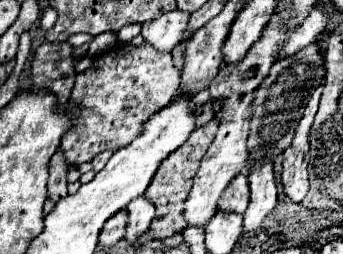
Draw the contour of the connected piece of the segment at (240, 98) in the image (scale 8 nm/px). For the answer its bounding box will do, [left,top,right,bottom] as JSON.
[184,16,286,228]

